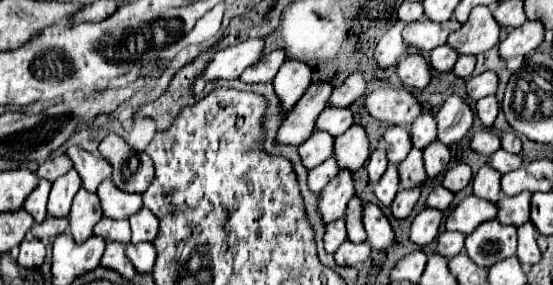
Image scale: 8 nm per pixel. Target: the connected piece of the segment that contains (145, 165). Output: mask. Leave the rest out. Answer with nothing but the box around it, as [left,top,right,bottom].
[98,133,154,193]

